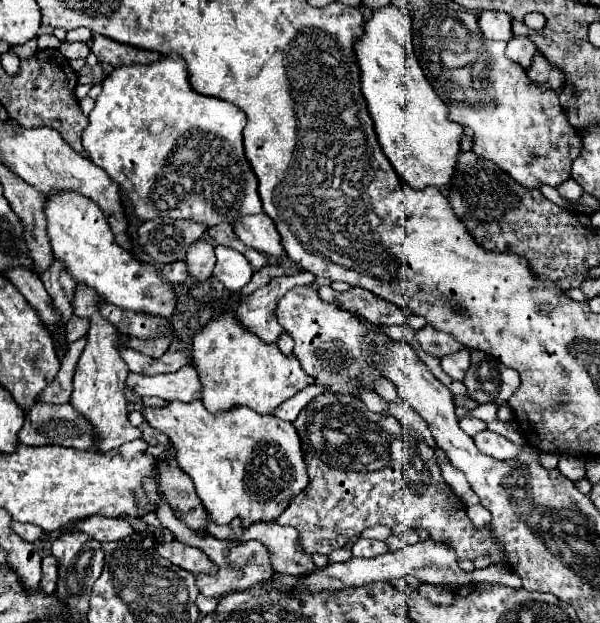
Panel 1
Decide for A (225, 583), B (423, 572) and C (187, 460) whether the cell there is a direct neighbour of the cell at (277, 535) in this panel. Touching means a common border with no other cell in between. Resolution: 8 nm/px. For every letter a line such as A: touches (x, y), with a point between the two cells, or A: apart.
A: touches (266, 550)
B: touches (308, 574)
C: touches (256, 523)

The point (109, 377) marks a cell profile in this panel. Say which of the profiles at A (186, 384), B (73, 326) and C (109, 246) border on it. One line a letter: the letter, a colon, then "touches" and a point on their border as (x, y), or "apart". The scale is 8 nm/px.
A: touches (126, 380)
B: touches (82, 318)
C: touches (93, 289)

